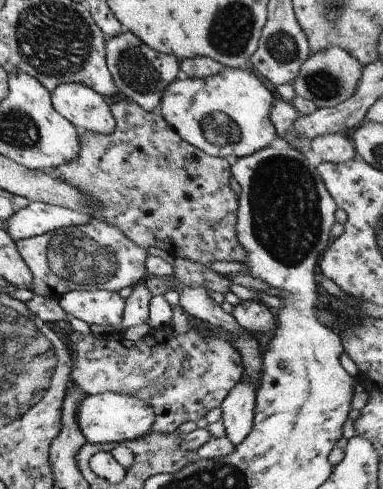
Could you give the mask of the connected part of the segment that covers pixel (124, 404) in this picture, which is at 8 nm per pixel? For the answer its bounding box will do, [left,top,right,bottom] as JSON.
[76,392,154,444]

